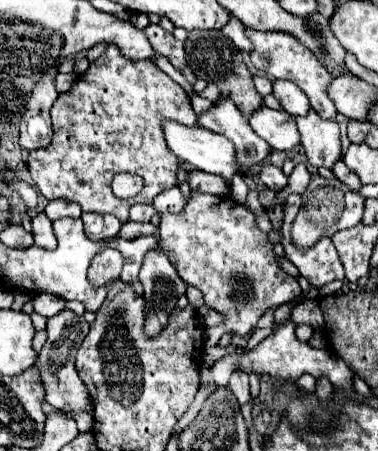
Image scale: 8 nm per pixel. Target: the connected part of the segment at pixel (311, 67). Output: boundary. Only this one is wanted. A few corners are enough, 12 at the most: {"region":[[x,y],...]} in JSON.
{"region":[[245,28],[251,62],[295,82],[311,108],[335,118],[333,74],[285,32]]}

